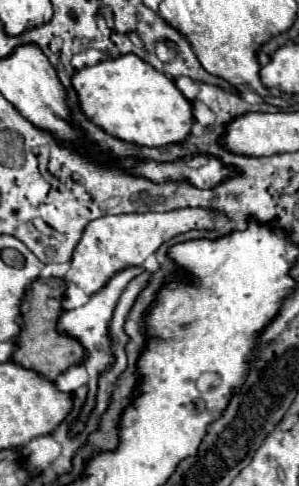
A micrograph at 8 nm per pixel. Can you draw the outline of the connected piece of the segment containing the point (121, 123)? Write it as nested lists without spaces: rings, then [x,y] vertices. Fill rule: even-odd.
[[[121,55],[99,65],[85,67],[73,75],[73,87],[79,93],[85,115],[107,133],[147,147],[161,147],[169,143],[183,143],[193,125],[191,101],[183,97],[175,81],[165,73],[153,69],[137,55]]]

